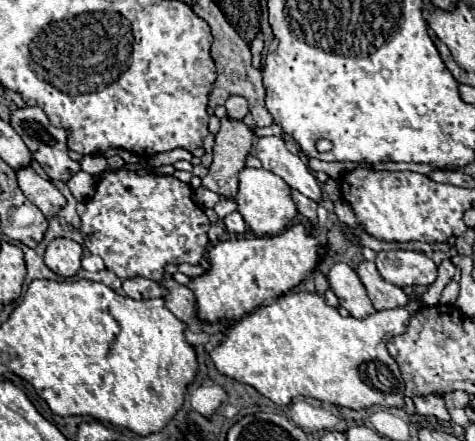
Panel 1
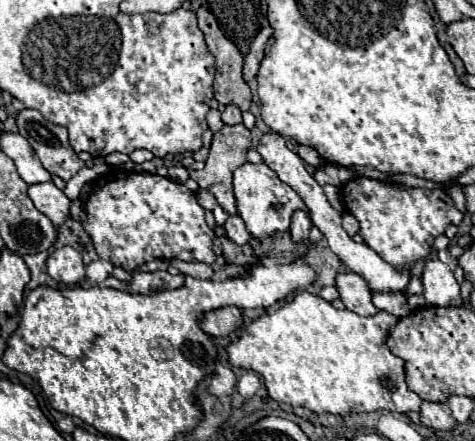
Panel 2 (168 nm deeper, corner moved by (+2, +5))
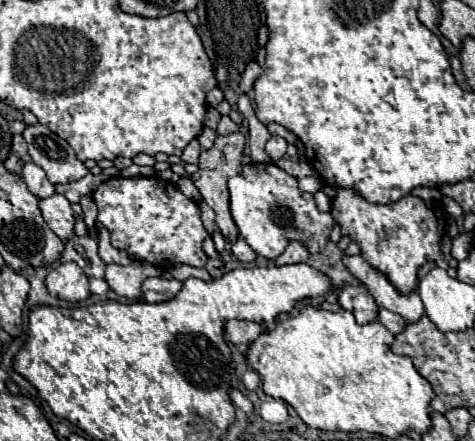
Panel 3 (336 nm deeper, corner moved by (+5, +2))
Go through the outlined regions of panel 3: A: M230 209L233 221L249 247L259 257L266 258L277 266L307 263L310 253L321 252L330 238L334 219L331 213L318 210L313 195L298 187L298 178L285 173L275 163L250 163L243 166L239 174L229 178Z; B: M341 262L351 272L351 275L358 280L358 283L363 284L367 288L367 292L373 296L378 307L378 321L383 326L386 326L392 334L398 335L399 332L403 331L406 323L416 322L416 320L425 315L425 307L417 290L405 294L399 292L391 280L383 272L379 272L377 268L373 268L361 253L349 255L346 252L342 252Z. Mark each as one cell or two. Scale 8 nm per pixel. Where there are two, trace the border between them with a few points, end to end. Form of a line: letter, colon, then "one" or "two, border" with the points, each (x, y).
A: two, border (309, 253), (298, 239), (293, 239), (272, 261)
B: two, border (378, 307), (385, 307), (394, 311), (405, 323)

